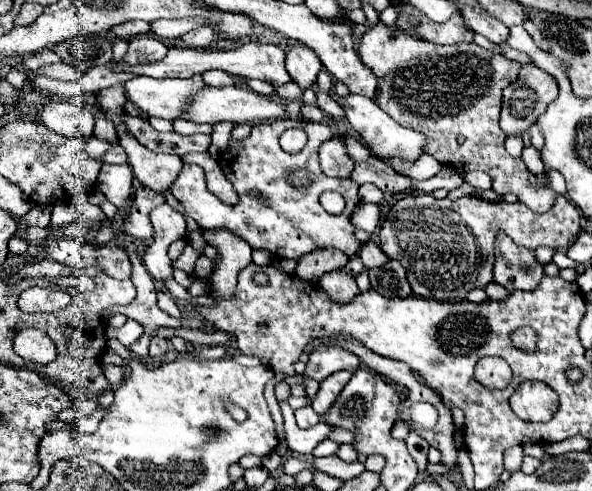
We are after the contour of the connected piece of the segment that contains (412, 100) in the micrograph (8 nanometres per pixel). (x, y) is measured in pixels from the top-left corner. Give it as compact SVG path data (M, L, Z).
M381 20L361 40L359 58L377 76L379 90L375 94L375 104L383 112L387 112L397 124L421 132L427 138L427 144L423 148L425 154L431 154L441 164L447 164L455 168L457 172L467 172L467 170L487 172L493 180L493 190L499 196L513 192L533 212L539 212L539 214L547 212L555 204L557 194L551 188L549 174L543 174L545 182L539 182L537 176L525 166L523 158L515 158L507 154L503 144L507 134L499 128L501 90L507 88L517 78L521 64L507 60L501 54L493 54L477 44L457 44L457 46L431 44L427 40L413 38L407 32L385 26Z

